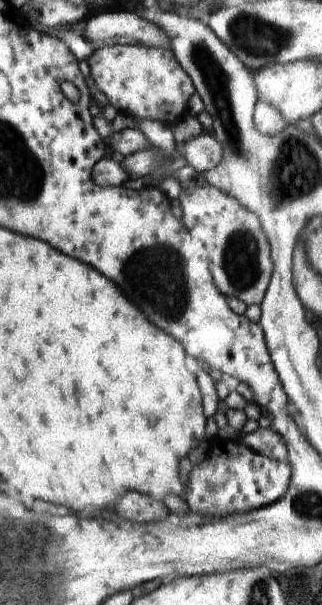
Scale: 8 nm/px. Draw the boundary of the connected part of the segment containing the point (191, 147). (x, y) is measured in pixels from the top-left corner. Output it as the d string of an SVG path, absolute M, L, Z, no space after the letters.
M201 133L182 147L176 146L177 155L182 154L198 173L215 168L223 160L223 147L211 134Z

